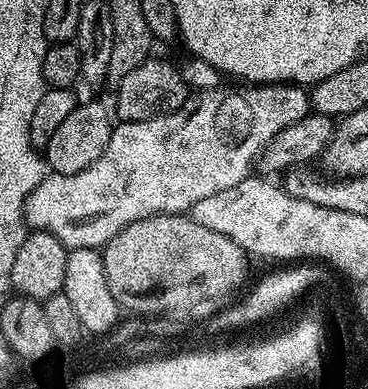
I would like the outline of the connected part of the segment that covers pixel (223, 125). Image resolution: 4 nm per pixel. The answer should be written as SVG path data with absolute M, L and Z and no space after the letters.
M296 83L234 85L234 88L230 88L229 85L223 85L215 87L212 91L199 91L191 94L187 98L186 104L178 111L170 111L166 115L157 115L151 119L136 121L135 123L119 122L113 128L107 147L94 164L88 165L82 172L72 173L71 176L51 173L47 175L44 181L40 181L40 185L36 185L36 189L32 189L32 193L26 199L25 226L36 231L52 233L52 237L59 239L67 249L76 247L101 249L105 247L108 240L116 237L116 233L120 233L125 227L132 225L132 221L140 221L149 215L180 215L189 212L196 201L204 201L204 197L212 197L212 193L220 193L224 189L232 189L232 185L251 178L253 171L250 170L256 167L262 152L276 137L276 133L280 133L280 129L288 129L288 125L300 121L306 115L311 114L311 111L310 96L307 88Z

